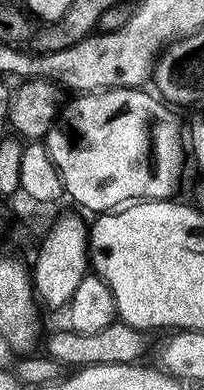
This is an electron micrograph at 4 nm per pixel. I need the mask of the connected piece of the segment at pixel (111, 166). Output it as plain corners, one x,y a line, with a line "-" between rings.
116,87
79,94
74,97
78,99
71,103
69,100
63,106
54,126
44,136
46,151
62,178
63,192
71,195
83,207
83,212
109,213
135,201
177,196
186,159
188,163
188,147
183,132
181,135
170,119
154,119
150,123
154,103
150,99
142,99
141,93
137,87

